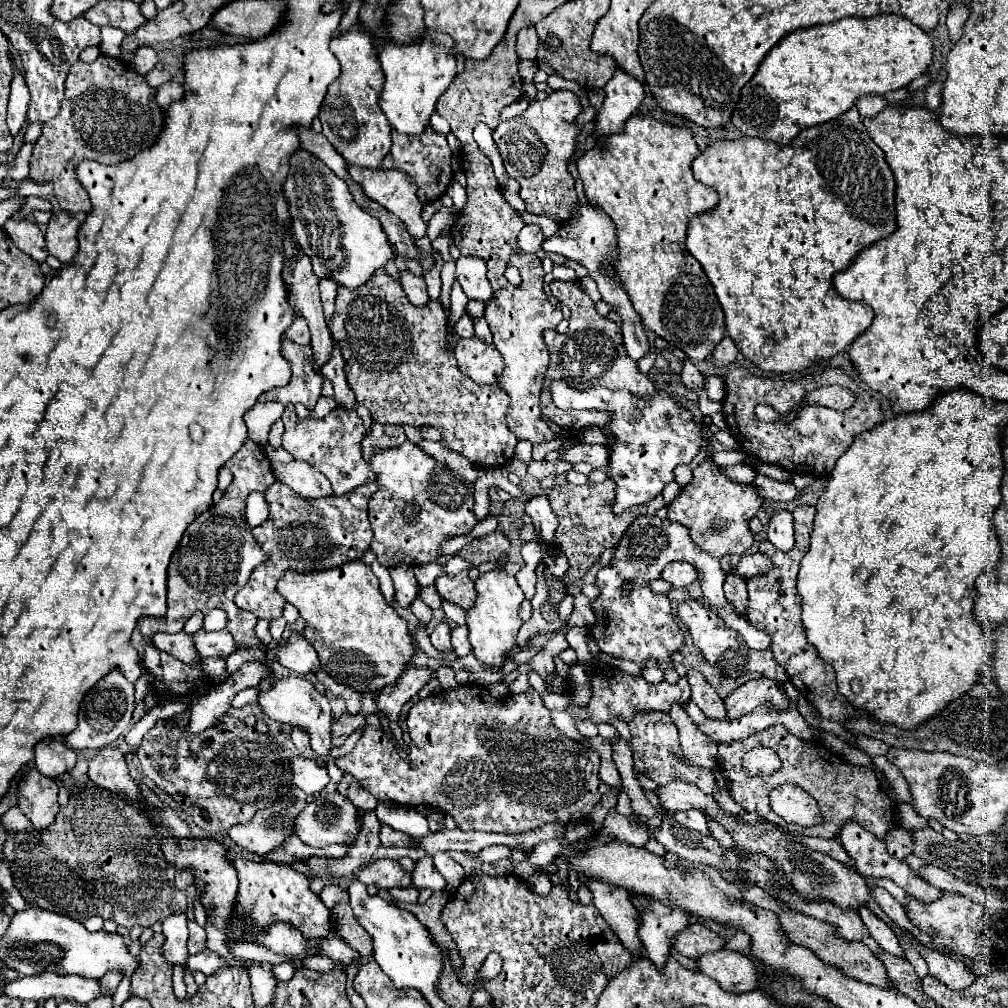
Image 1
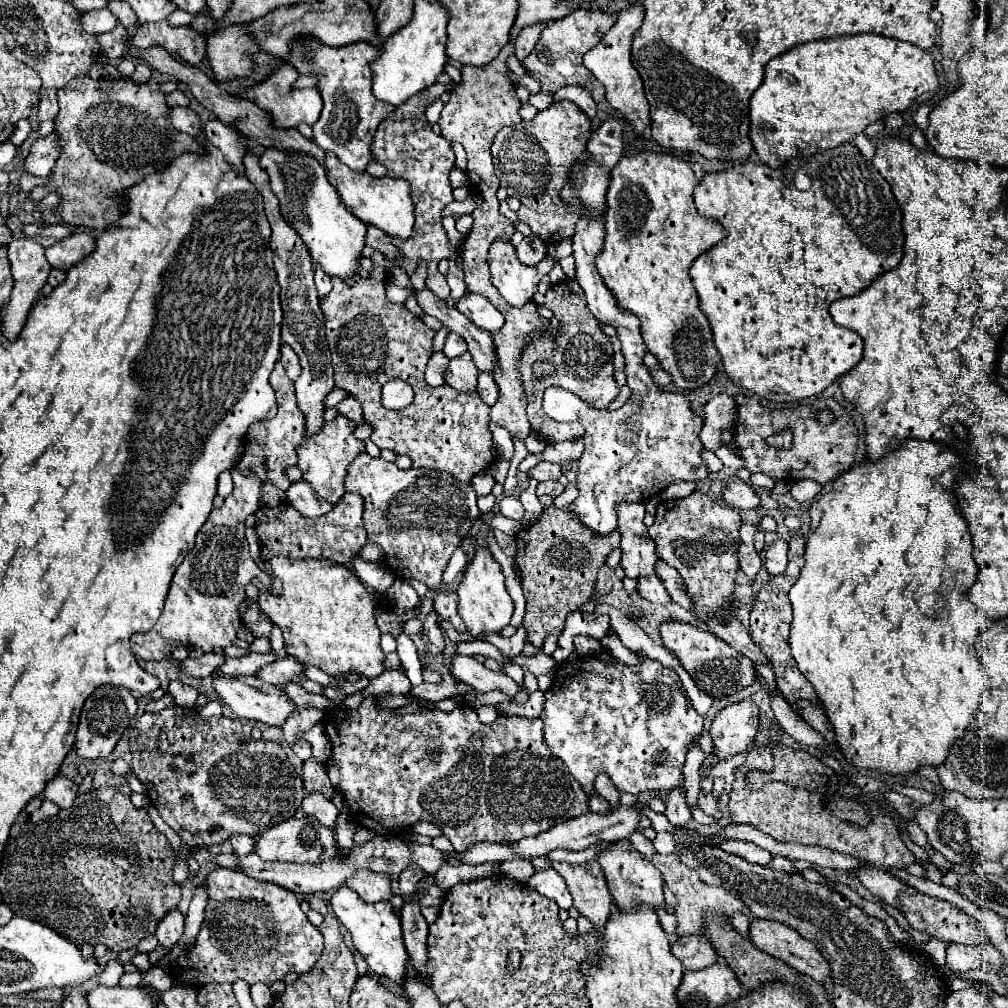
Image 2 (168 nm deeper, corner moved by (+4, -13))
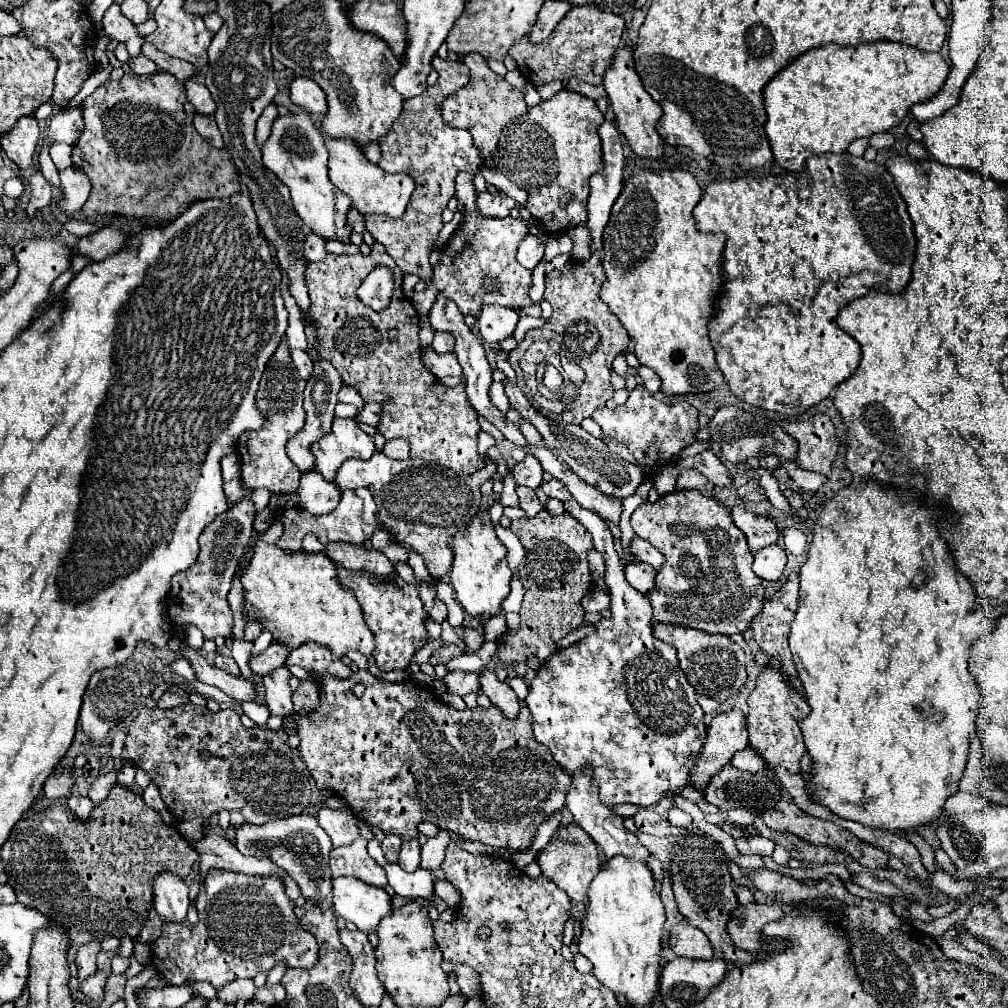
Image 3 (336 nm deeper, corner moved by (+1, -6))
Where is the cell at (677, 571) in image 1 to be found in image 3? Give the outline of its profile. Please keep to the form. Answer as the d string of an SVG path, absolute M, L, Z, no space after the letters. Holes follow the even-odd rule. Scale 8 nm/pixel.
M629 562L625 566L625 578L627 582L639 590L641 594L645 594L647 590L653 590L655 588L655 570L653 566L649 564L643 564L643 562Z

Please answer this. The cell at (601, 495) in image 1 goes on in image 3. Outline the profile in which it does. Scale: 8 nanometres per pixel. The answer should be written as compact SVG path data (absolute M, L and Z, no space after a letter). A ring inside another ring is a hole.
M541 510L535 518L513 520L511 530L519 536L527 552L523 570L517 572L525 588L525 596L521 604L519 630L511 634L507 628L507 634L503 634L497 644L495 656L503 666L523 664L529 654L535 654L541 662L545 662L545 658L557 650L555 642L579 628L583 622L581 598L593 586L587 564L587 550L593 546L591 534L567 512L551 516L547 510Z

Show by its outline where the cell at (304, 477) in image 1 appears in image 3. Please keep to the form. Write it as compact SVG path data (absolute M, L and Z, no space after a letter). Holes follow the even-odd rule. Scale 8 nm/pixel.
M307 472L301 476L297 494L301 498L299 506L315 516L329 514L341 500L341 490L333 482L325 482L325 478L317 472Z

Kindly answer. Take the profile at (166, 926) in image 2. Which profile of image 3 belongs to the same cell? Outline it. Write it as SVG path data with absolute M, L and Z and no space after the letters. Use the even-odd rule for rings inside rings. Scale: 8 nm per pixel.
M161 872L153 880L153 908L161 918L181 922L189 910L189 886L171 872Z

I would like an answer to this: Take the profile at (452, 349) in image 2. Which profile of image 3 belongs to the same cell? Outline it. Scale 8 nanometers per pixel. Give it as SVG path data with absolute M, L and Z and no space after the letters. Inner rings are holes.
M437 332L433 342L431 342L431 348L439 354L445 354L445 352L453 352L453 336L449 332Z

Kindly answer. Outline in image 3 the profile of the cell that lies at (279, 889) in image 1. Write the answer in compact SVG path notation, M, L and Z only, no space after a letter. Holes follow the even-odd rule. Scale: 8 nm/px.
M209 870L205 884L195 898L195 908L199 914L197 926L185 922L165 922L161 936L151 942L153 964L161 978L169 986L183 984L185 980L209 982L215 990L221 986L239 980L253 978L257 972L269 972L273 966L285 962L295 968L313 968L317 962L317 942L309 932L299 926L299 920L293 912L291 900L285 896L283 882L277 876L245 876L231 870Z

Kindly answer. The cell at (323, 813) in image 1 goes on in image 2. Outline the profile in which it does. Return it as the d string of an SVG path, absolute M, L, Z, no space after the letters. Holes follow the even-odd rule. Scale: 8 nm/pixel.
M302 817L302 819L290 819L282 825L276 825L274 829L268 829L258 837L256 853L262 859L272 861L294 861L294 863L320 863L324 857L336 857L336 839L334 831L326 829L316 817Z

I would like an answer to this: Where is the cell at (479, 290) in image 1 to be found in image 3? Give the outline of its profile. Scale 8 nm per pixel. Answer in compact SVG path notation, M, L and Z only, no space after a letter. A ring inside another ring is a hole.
M483 306L483 312L479 316L479 332L483 340L487 342L501 342L509 336L513 336L515 326L519 322L519 312L501 308L501 306Z

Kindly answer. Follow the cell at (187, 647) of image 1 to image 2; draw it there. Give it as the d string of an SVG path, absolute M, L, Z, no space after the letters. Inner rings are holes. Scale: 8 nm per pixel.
M206 653L206 655L198 657L198 659L188 657L186 661L180 661L178 667L180 667L184 673L188 673L190 677L204 679L204 677L212 675L222 663L224 663L224 657L222 657L222 655L218 655L218 653Z

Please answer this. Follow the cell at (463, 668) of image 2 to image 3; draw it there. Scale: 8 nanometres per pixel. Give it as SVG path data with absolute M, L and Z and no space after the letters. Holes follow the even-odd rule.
M483 670L481 692L493 702L493 706L497 706L501 710L501 714L505 714L505 718L509 718L509 720L517 718L517 714L519 714L517 694L511 690L509 684L499 682L493 670Z

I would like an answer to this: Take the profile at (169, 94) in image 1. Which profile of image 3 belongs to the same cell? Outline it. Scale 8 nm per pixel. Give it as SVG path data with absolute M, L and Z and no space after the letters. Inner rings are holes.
M197 114L195 116L195 128L197 128L197 132L213 146L213 148L225 148L225 144L223 144L223 138L221 138L221 132L217 130L217 124L215 124L215 120L213 120L213 116L201 116L201 114Z

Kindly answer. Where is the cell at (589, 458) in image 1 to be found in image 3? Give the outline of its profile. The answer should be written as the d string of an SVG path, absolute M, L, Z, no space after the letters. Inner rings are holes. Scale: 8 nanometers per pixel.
M525 456L523 462L517 462L517 464L513 466L513 478L515 478L517 484L535 490L535 488L541 486L543 468L541 468L541 464L537 462L537 458Z

